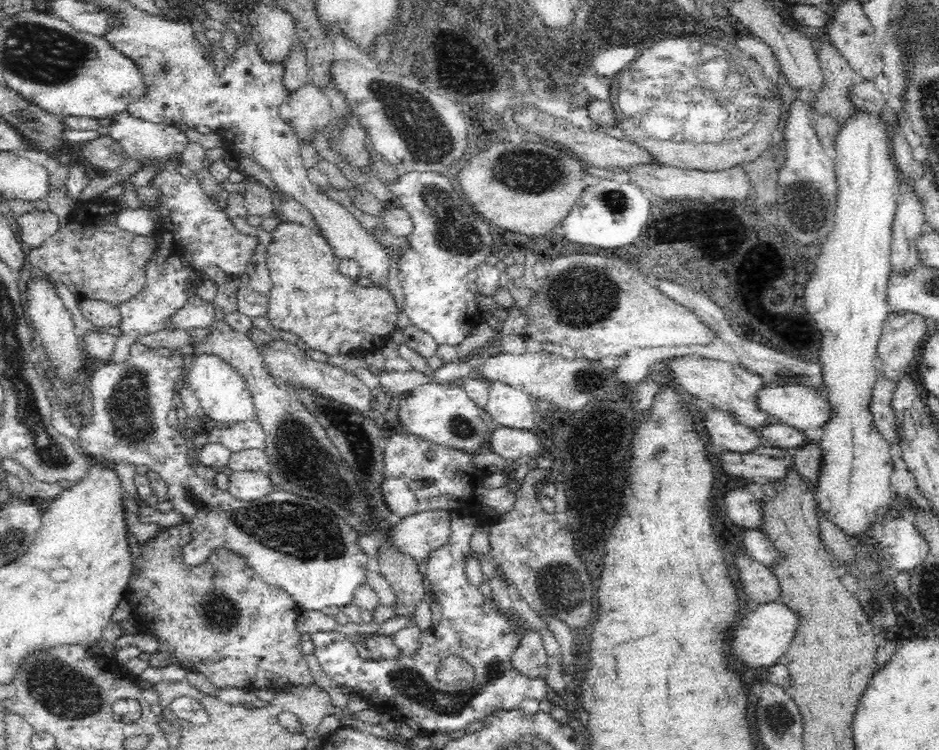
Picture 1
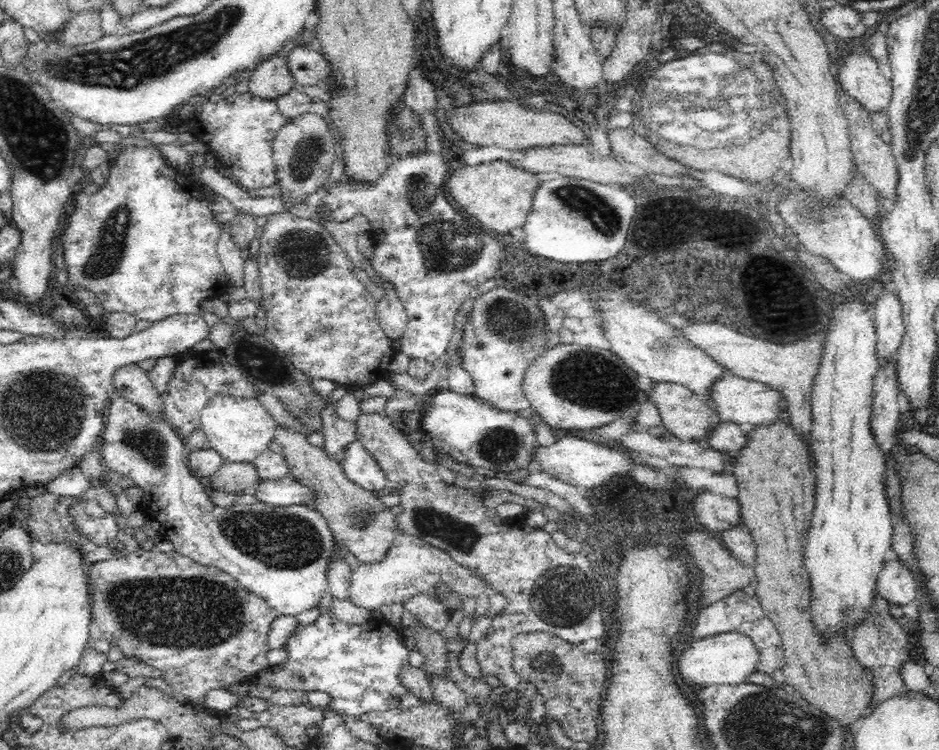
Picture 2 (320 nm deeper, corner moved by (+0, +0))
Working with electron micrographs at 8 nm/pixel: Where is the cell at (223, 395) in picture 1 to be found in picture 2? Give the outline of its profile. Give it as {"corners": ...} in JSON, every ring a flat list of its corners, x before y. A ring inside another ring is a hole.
{"corners":[[214,393,201,410,199,426,208,436,208,446,216,449,226,461,253,462,259,452,269,448,275,435,276,422,266,406,256,397]]}

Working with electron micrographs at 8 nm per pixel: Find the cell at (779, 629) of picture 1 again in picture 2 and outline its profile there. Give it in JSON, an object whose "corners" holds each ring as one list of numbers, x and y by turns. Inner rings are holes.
{"corners":[[738,631,713,634,691,642,678,658,678,674,682,681,701,687,735,685,748,681,748,676,758,672,761,650,750,635]]}

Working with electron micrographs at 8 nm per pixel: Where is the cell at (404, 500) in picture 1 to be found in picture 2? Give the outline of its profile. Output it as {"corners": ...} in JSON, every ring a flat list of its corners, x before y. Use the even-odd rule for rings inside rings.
{"corners":[[360,440,350,442,345,447,345,458,342,460,342,467,346,476,352,482,362,488,371,491,382,491,387,488,386,474,380,467,380,463,370,456,366,447,362,446]]}

